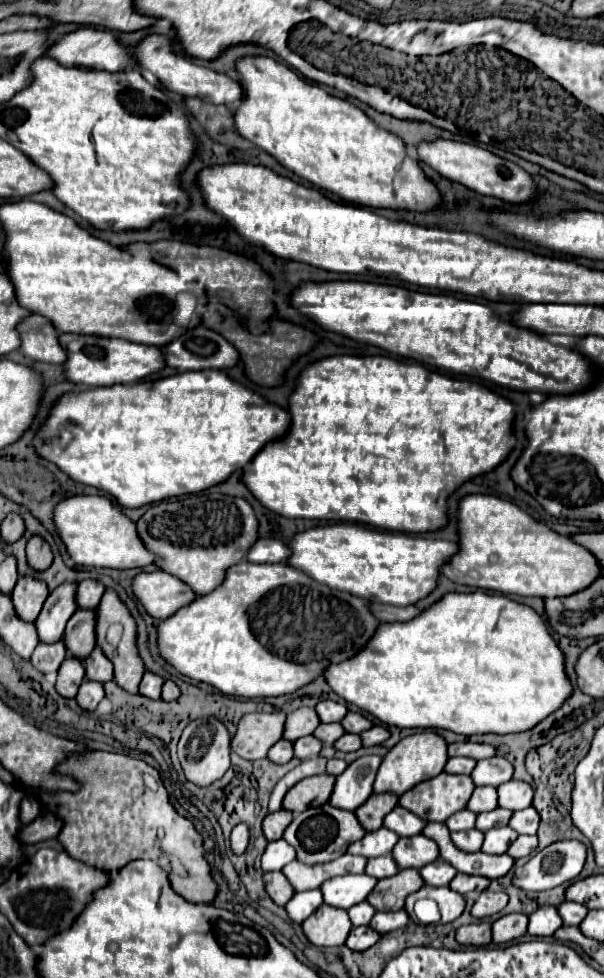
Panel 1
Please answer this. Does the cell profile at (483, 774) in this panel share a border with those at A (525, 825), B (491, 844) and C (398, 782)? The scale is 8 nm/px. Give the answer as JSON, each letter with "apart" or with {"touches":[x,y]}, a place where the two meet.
{"A":"apart","B":"apart","C":"apart"}

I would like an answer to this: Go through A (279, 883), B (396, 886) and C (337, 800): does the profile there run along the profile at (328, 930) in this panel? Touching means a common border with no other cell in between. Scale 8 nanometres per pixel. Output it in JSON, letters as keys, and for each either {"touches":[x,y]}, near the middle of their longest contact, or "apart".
{"A":"apart","B":"apart","C":"apart"}

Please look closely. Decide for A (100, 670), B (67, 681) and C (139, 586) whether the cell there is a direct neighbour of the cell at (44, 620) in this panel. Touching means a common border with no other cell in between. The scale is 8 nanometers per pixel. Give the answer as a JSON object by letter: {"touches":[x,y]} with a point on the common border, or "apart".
{"A":"apart","B":"apart","C":"apart"}

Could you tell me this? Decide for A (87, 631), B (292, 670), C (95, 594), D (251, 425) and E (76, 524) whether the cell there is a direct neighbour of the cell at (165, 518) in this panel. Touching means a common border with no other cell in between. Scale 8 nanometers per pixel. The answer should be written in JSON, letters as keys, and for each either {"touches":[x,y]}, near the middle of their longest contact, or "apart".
{"A":"apart","B":{"touches":[224,578]},"C":"apart","D":{"touches":[180,496]},"E":{"touches":[144,544]}}

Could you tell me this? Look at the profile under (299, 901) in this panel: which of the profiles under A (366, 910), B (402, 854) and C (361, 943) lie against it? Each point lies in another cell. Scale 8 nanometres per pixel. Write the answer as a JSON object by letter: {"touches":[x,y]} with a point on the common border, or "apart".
{"A":"apart","B":"apart","C":"apart"}

